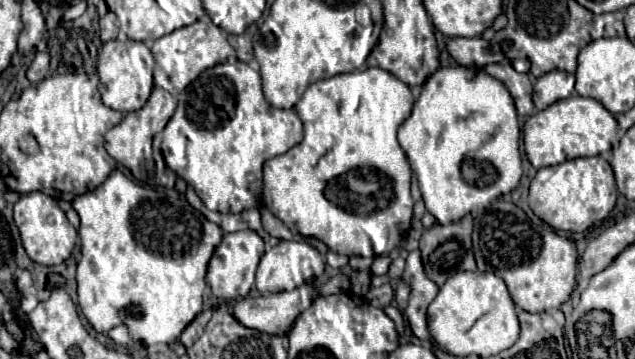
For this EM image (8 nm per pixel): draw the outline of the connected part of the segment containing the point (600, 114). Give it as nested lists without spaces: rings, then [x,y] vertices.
[[[569,96],[561,102],[553,102],[545,110],[529,116],[523,126],[523,146],[529,162],[539,170],[545,166],[561,164],[565,158],[597,156],[611,150],[617,140],[617,120],[597,100],[583,96]]]

